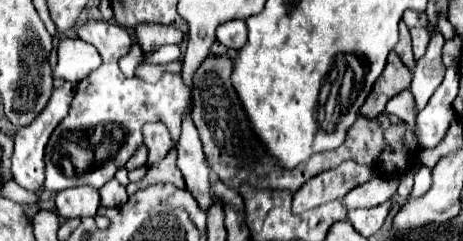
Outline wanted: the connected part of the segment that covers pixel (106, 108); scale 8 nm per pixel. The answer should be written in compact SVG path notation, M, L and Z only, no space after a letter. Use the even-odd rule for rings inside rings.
M89 16L77 26L77 36L93 44L99 50L103 62L99 68L91 70L83 82L77 84L71 114L55 128L55 134L49 138L45 154L45 188L49 192L59 192L83 184L101 188L143 144L143 126L147 122L163 122L171 132L173 144L177 144L181 136L183 114L191 102L191 90L179 74L165 72L159 82L149 84L137 76L127 78L119 70L117 62L129 52L133 40L131 34L117 22Z

